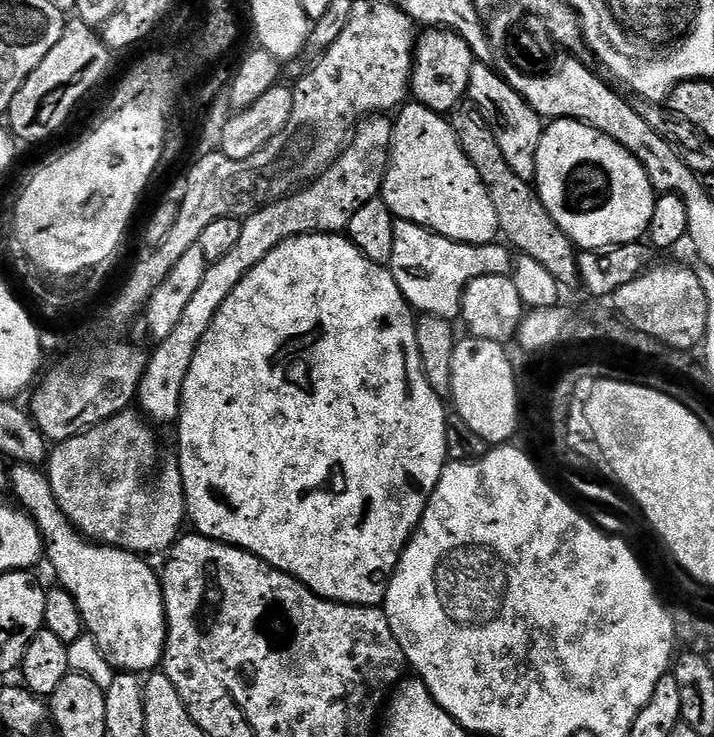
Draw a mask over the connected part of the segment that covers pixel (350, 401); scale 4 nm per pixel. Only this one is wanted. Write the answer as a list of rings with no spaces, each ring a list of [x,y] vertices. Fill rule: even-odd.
[[[311,232],[305,236],[295,236],[289,240],[284,240],[278,246],[274,246],[274,250],[270,250],[270,254],[266,254],[266,258],[262,258],[262,262],[258,262],[258,266],[249,270],[242,278],[242,282],[238,282],[238,286],[234,286],[234,290],[228,295],[226,302],[222,302],[218,314],[214,314],[206,334],[202,334],[202,338],[198,342],[194,362],[190,362],[190,374],[186,374],[186,382],[180,399],[180,418],[178,421],[178,429],[180,428],[178,467],[184,483],[186,512],[190,517],[190,524],[196,527],[193,529],[201,536],[220,540],[224,544],[233,544],[236,548],[241,548],[258,558],[262,558],[270,566],[293,576],[299,584],[305,584],[314,595],[320,596],[324,600],[334,600],[337,604],[359,604],[362,608],[375,608],[383,605],[384,596],[388,593],[388,581],[392,579],[392,574],[400,561],[400,555],[411,540],[412,533],[420,525],[420,519],[424,517],[428,500],[434,494],[434,490],[442,478],[445,464],[449,463],[448,451],[446,450],[446,426],[448,425],[449,413],[444,412],[445,401],[438,394],[434,394],[434,390],[430,390],[430,382],[426,382],[426,374],[422,370],[422,358],[418,354],[416,322],[417,317],[414,315],[414,309],[402,294],[402,290],[398,290],[398,282],[394,282],[391,271],[383,264],[370,262],[370,258],[366,258],[366,254],[362,254],[362,250],[358,250],[358,246],[354,246],[347,235]]]

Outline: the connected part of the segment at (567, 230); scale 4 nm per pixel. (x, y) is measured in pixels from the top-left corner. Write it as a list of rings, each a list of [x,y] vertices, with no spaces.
[[[553,120],[545,127],[536,155],[534,187],[556,225],[580,250],[637,243],[647,233],[658,199],[658,193],[652,188],[650,178],[638,158],[618,146],[614,138],[594,130],[581,120]]]

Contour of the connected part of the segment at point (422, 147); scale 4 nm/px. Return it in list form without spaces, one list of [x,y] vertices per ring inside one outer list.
[[[408,102],[399,109],[398,115],[395,117],[392,125],[392,154],[388,162],[388,169],[384,175],[384,187],[382,189],[382,199],[386,202],[386,206],[392,211],[393,216],[397,220],[409,220],[415,224],[421,224],[423,228],[428,228],[431,232],[437,232],[440,236],[445,236],[451,240],[457,240],[463,244],[491,244],[497,239],[500,227],[498,226],[498,214],[494,214],[494,202],[490,202],[490,194],[486,190],[486,186],[482,182],[482,178],[478,174],[478,170],[474,170],[474,166],[470,162],[470,158],[466,158],[466,154],[462,150],[462,146],[458,142],[456,132],[452,129],[451,123],[441,113],[430,110],[424,104]]]

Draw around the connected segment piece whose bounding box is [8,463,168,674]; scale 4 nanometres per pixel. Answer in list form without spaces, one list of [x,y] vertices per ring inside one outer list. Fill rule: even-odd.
[[[31,464],[11,465],[8,473],[10,492],[16,495],[15,503],[29,513],[32,521],[38,526],[44,540],[46,560],[52,563],[56,571],[59,587],[64,588],[78,602],[87,635],[96,640],[98,650],[115,670],[148,674],[161,667],[164,659],[164,647],[168,641],[168,619],[164,609],[164,586],[161,577],[147,564],[143,555],[127,552],[121,548],[109,548],[94,544],[84,539],[72,523],[62,514],[56,499],[52,497],[52,487],[47,475],[39,467]]]

